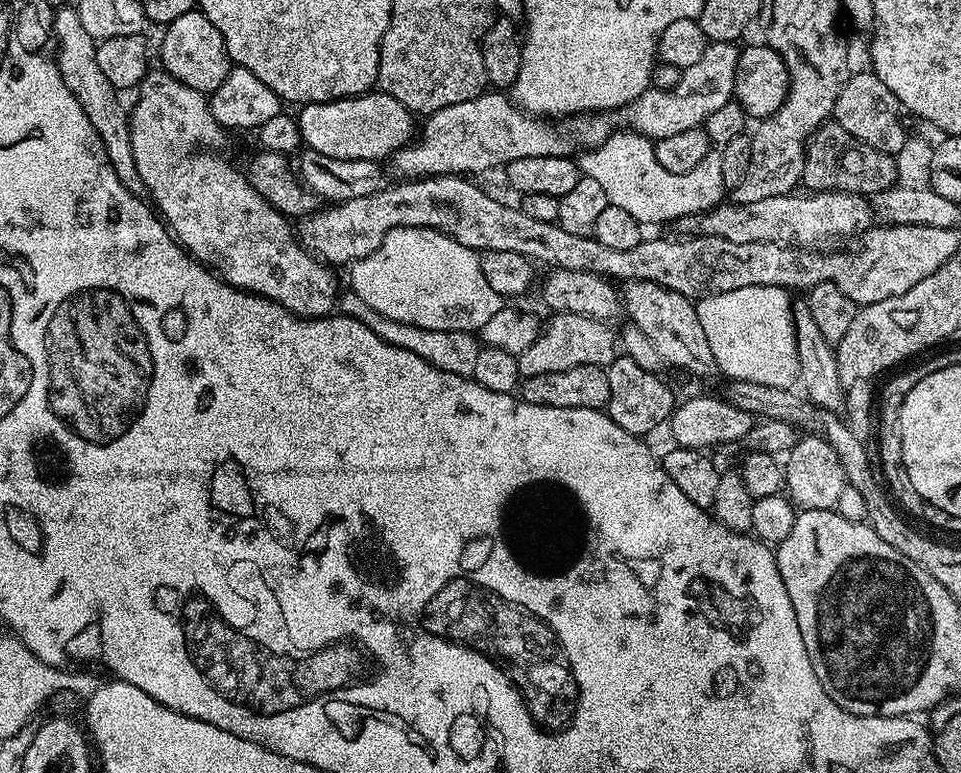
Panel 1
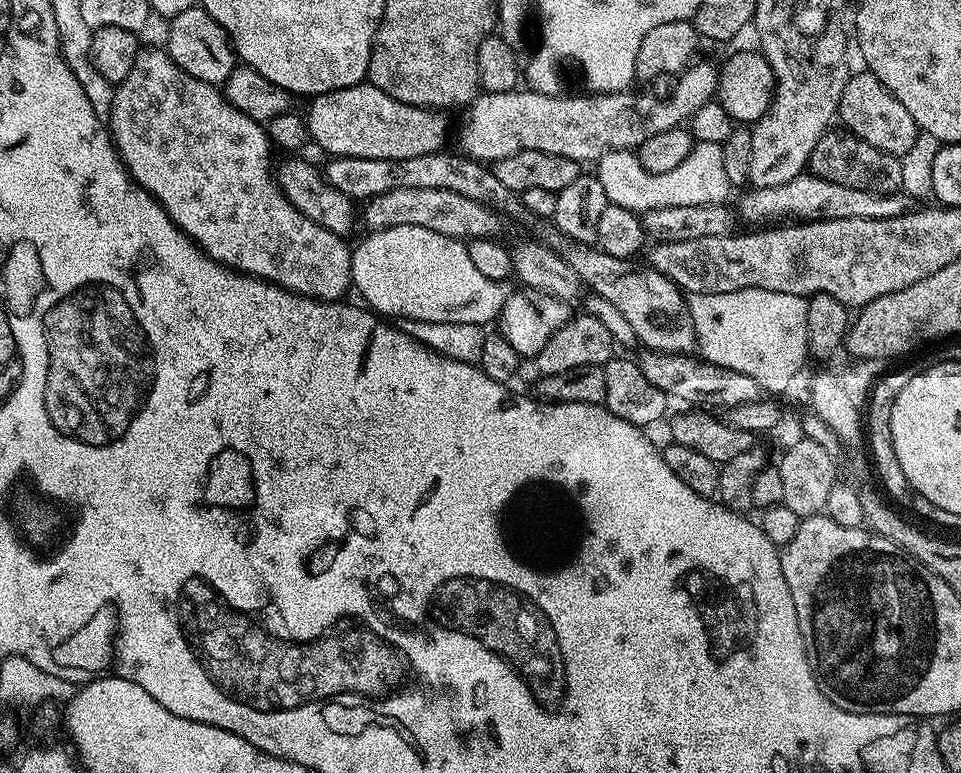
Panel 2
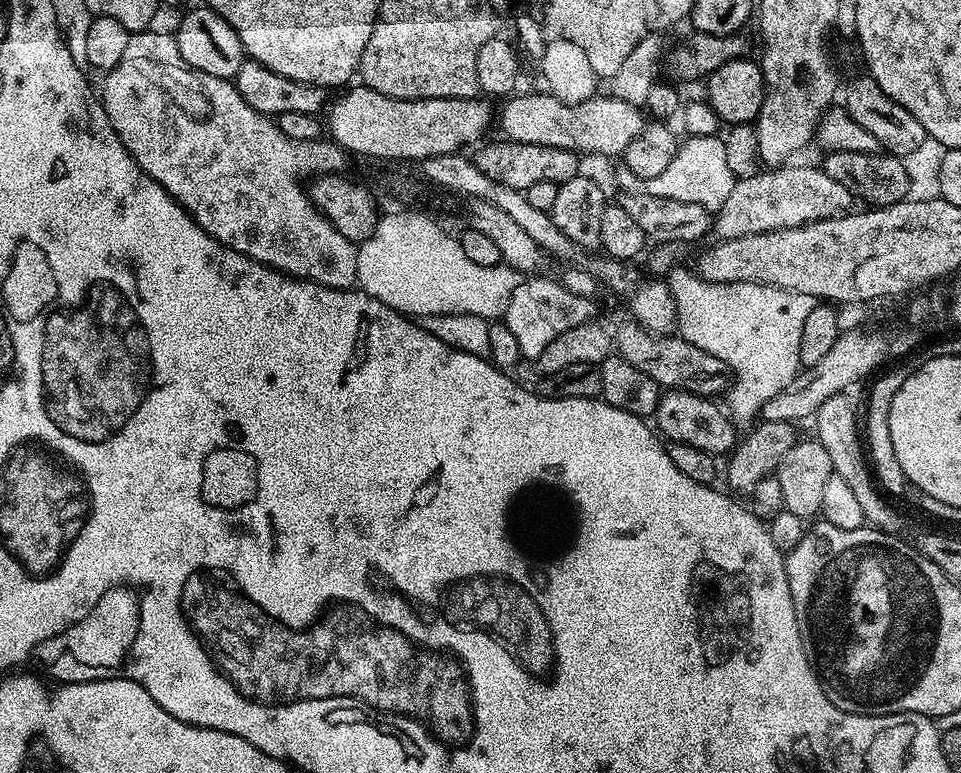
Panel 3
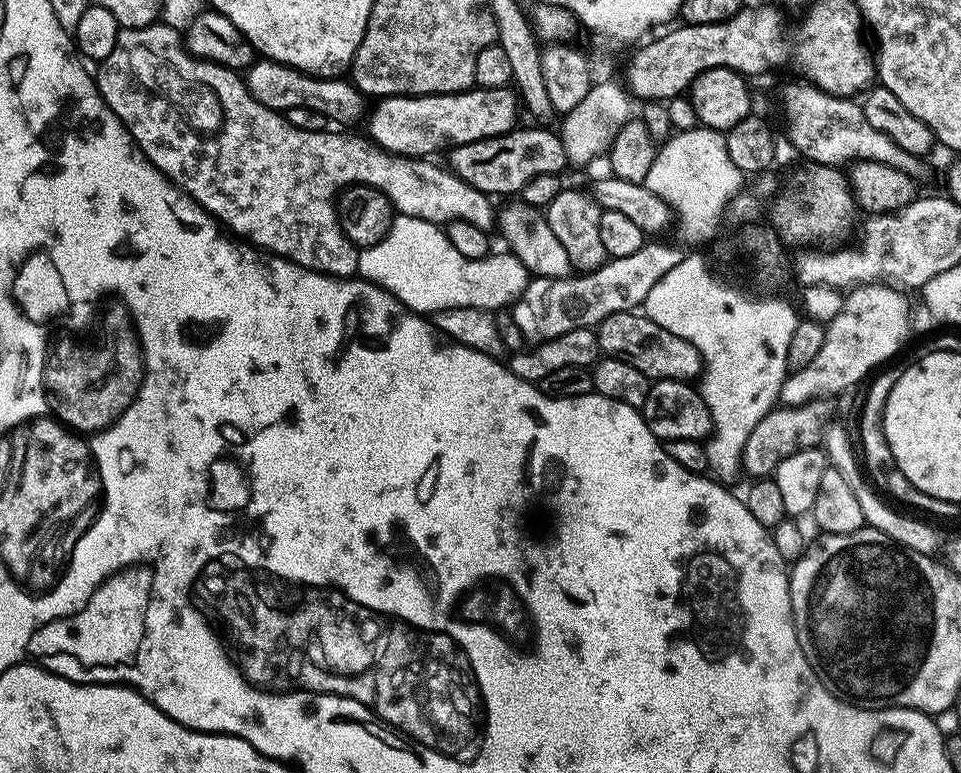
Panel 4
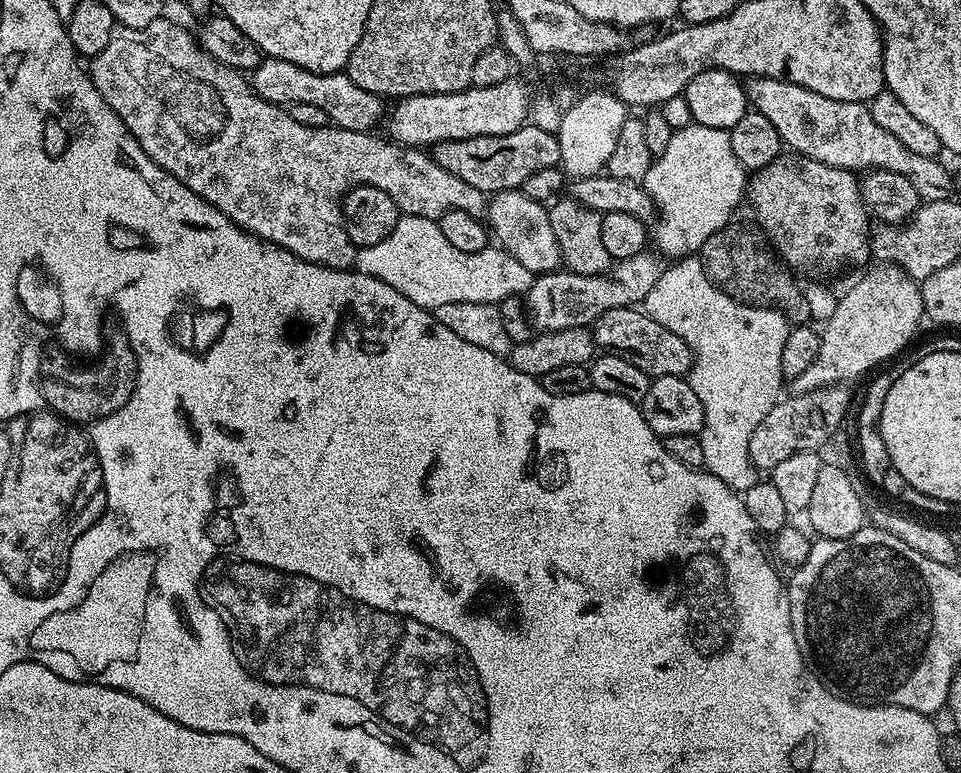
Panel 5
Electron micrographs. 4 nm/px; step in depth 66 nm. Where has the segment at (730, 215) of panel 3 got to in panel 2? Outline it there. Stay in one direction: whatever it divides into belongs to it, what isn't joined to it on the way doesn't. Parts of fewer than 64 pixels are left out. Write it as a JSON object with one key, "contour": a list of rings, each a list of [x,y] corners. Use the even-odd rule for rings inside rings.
{"contour":[[[803,172],[791,179],[790,182],[783,183],[782,186],[774,187],[760,187],[752,188],[748,190],[740,200],[738,206],[736,205],[737,213],[739,217],[748,222],[760,222],[759,224],[766,224],[774,222],[776,218],[780,218],[784,215],[794,216],[790,218],[799,218],[802,220],[813,219],[832,219],[841,220],[848,217],[864,217],[867,220],[873,220],[874,218],[892,218],[900,217],[903,213],[911,211],[914,204],[912,204],[911,198],[906,195],[906,192],[892,193],[890,195],[873,194],[870,191],[864,190],[850,190],[846,186],[840,186],[837,183],[826,182],[825,179],[818,178],[816,175]]]}

